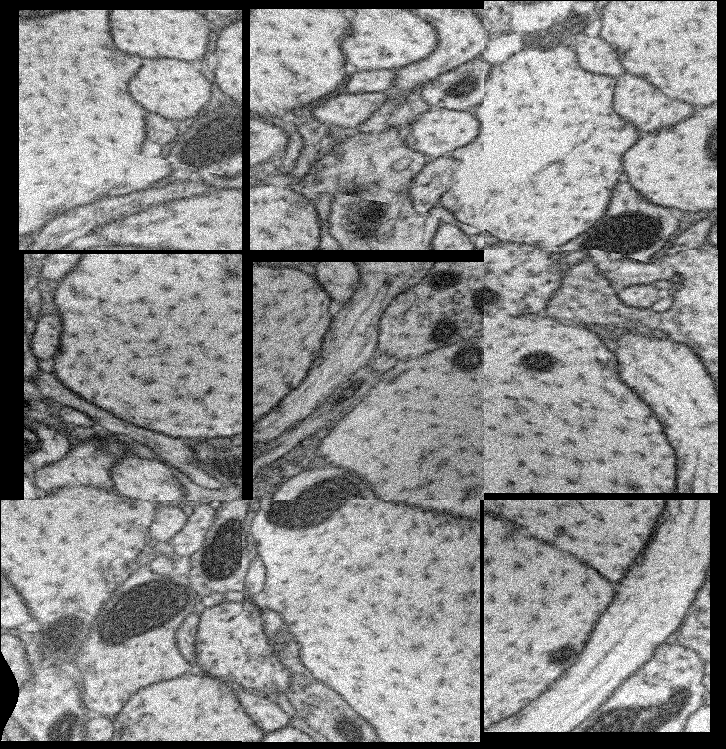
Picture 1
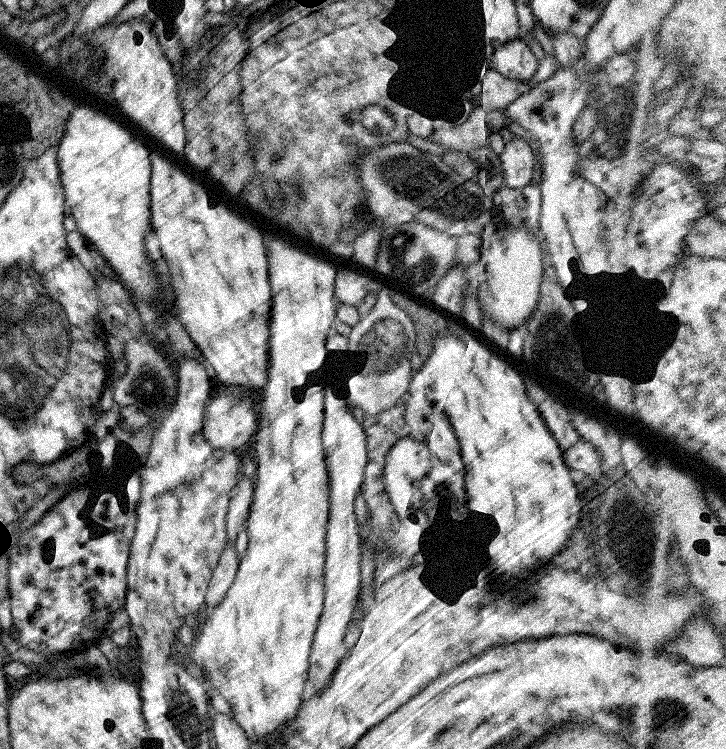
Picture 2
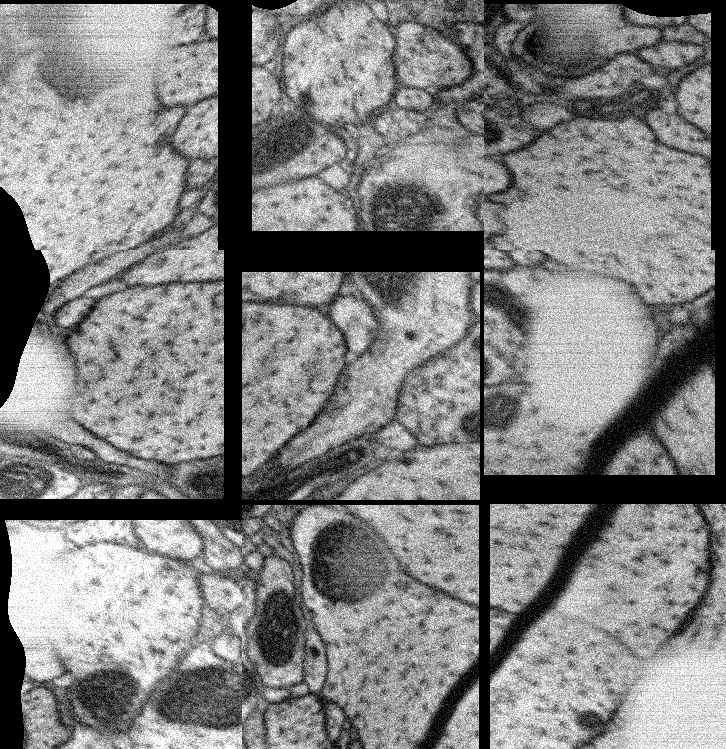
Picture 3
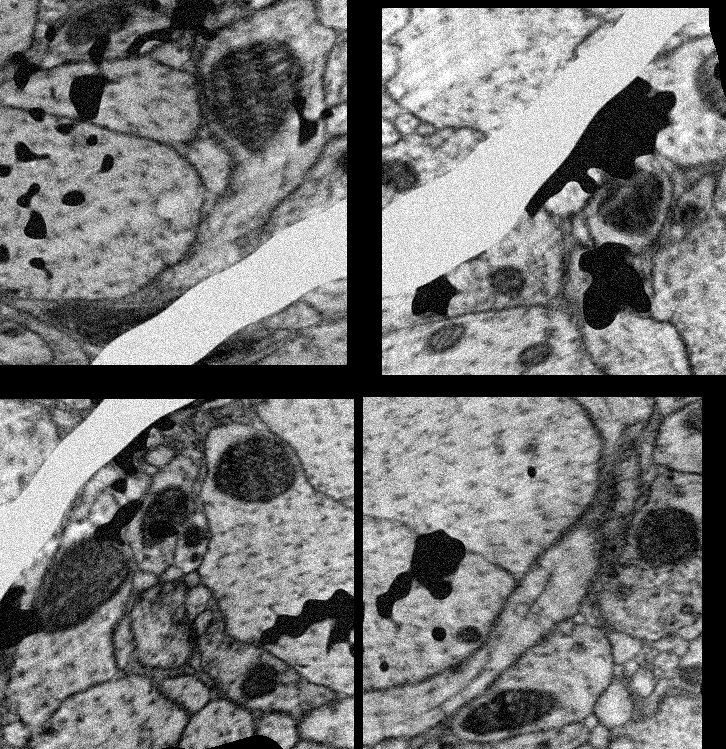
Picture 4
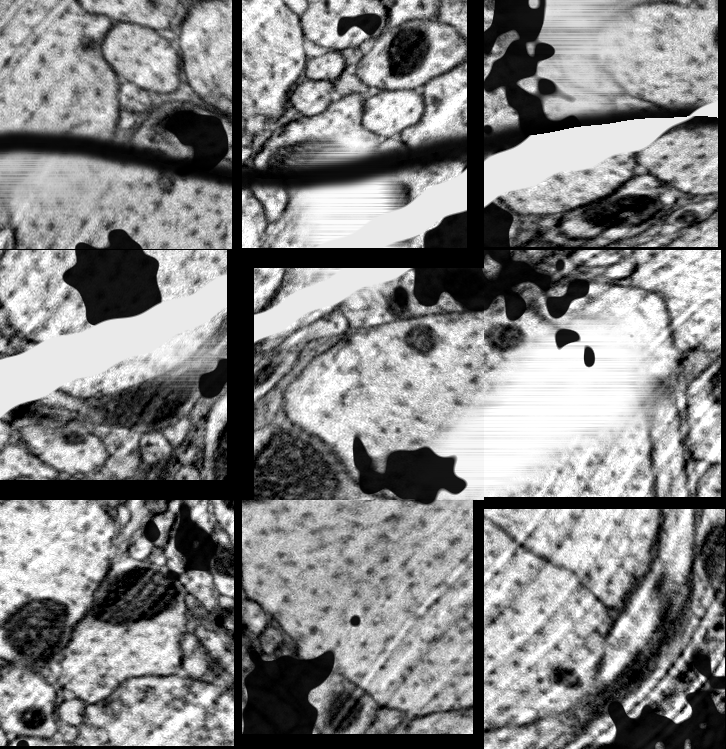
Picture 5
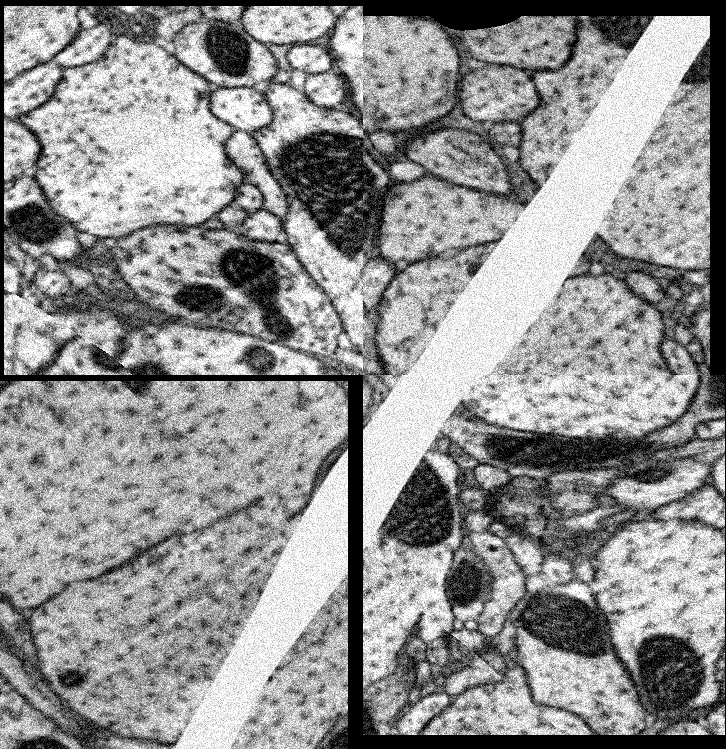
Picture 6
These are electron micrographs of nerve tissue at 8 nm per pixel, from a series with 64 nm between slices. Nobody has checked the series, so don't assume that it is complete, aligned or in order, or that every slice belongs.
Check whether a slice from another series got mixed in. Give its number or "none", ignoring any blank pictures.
2

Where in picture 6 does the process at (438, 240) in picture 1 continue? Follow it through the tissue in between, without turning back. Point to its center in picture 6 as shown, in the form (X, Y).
(259, 227)

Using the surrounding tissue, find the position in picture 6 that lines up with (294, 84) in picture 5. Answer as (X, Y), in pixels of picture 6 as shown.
(348, 75)

